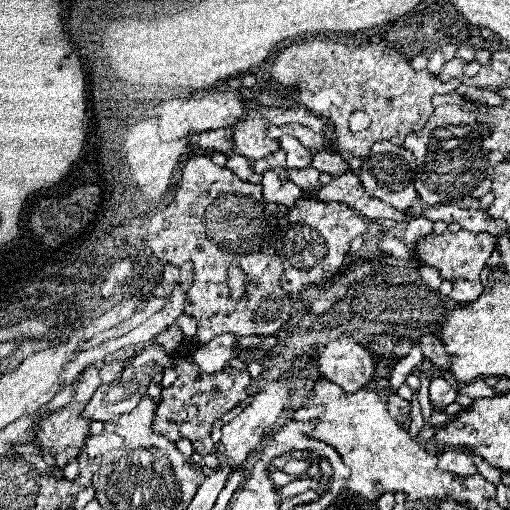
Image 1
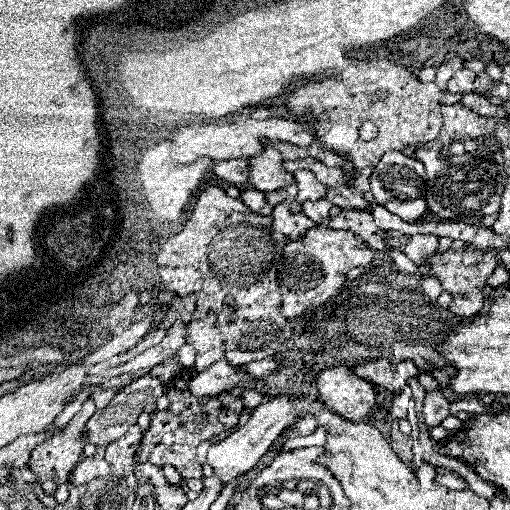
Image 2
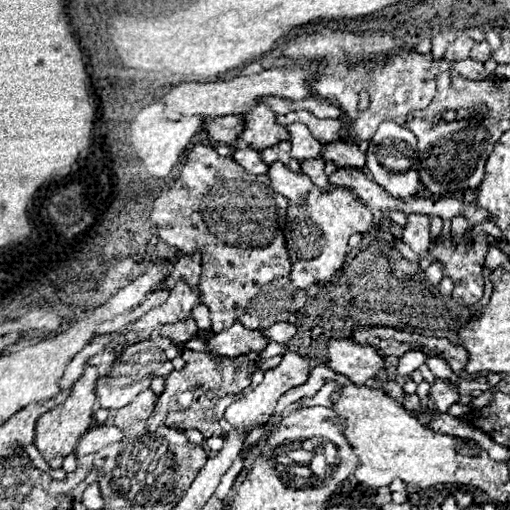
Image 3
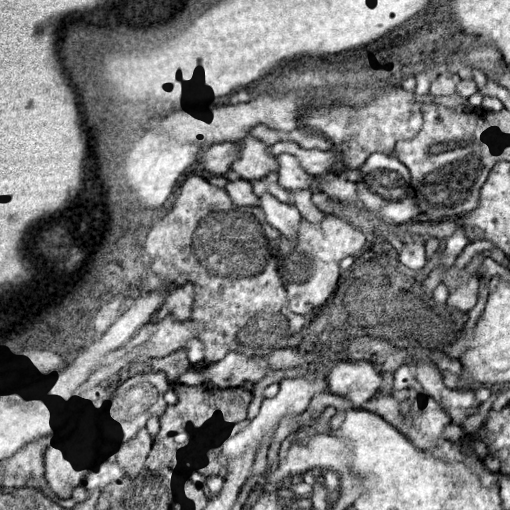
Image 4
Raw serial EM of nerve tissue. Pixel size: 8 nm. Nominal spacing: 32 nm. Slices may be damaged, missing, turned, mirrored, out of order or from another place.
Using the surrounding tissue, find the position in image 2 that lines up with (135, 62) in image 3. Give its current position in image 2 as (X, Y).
(146, 98)

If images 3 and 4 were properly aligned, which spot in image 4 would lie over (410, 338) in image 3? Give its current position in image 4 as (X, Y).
(404, 351)

